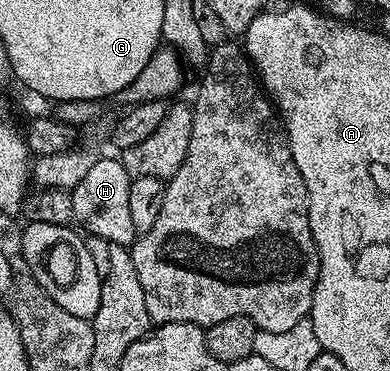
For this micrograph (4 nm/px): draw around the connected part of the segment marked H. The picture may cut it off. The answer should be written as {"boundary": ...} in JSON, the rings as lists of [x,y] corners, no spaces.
{"boundary":[[[99,156],[92,163],[88,175],[84,175],[84,179],[80,179],[80,183],[76,183],[76,187],[70,193],[74,221],[82,224],[81,228],[91,237],[99,237],[111,245],[133,246],[136,234],[128,208],[131,180],[130,173],[122,166],[117,156]]]}

